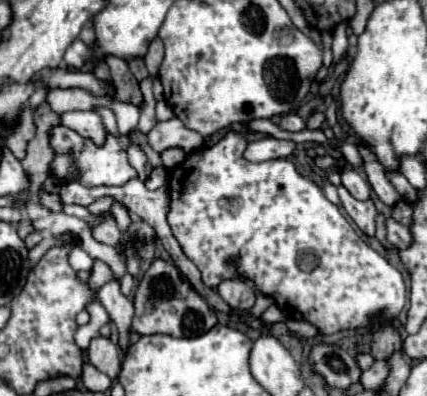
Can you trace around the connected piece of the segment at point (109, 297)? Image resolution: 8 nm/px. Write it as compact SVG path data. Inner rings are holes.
M112 277L106 285L102 285L98 291L98 297L100 297L102 305L106 307L110 319L116 323L116 327L120 331L120 347L122 347L122 351L126 351L128 339L130 339L130 321L134 315L134 307L132 307L132 301L120 291L120 279Z

